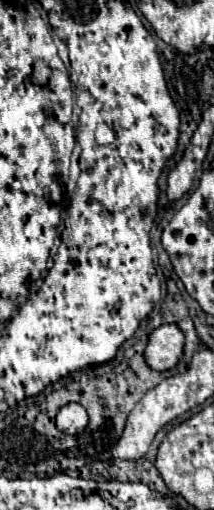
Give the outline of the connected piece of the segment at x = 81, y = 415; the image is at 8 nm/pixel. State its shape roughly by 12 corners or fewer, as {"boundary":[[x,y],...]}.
{"boundary":[[67,403],[57,413],[57,429],[79,435],[87,427],[87,411]]}

